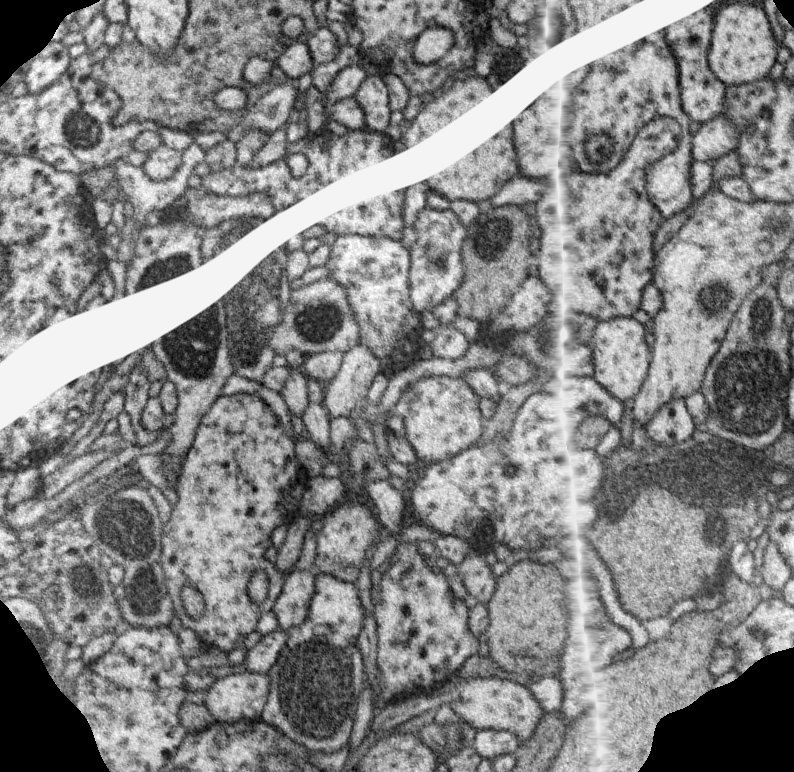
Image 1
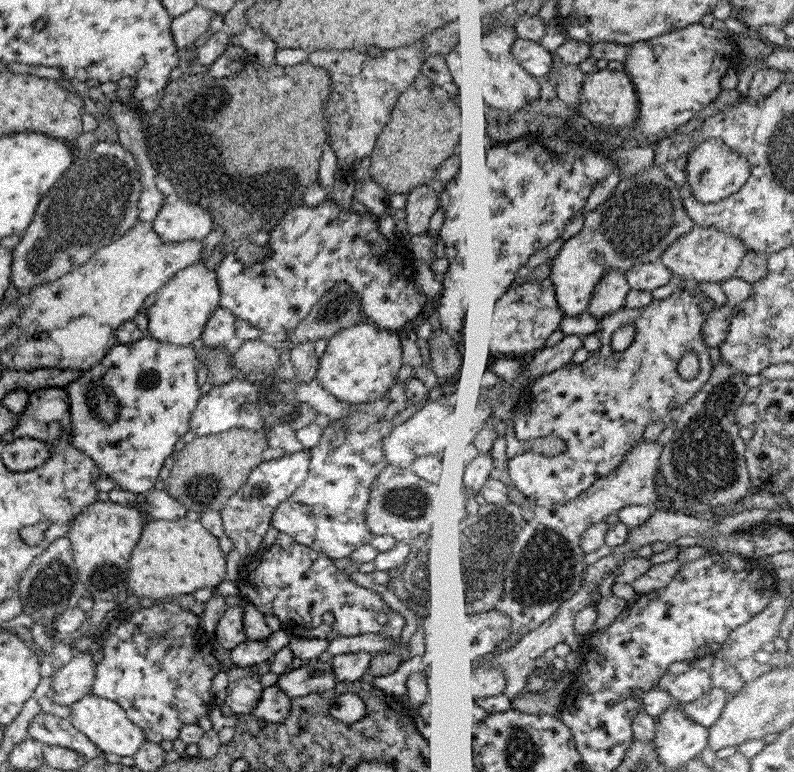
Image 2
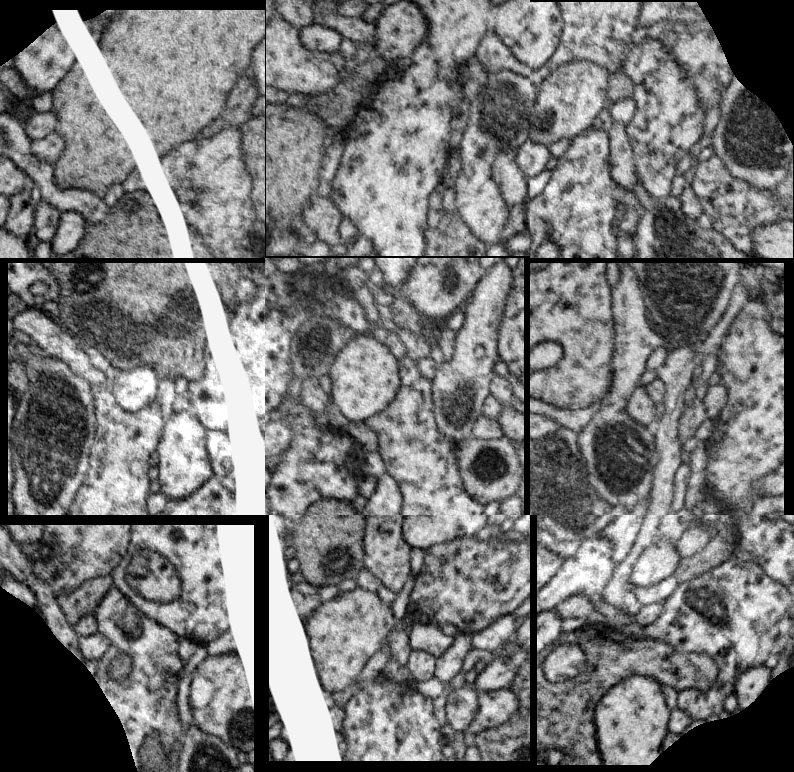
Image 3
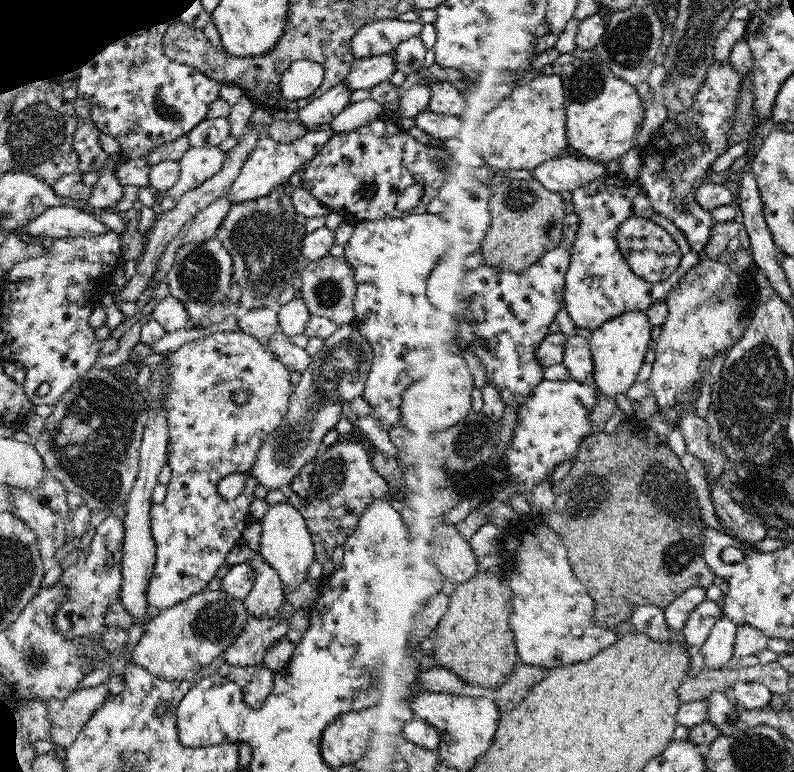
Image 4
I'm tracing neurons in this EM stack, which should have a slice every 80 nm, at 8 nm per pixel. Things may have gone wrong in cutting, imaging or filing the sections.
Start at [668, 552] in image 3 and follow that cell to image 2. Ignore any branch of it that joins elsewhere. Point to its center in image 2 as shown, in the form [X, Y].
[485, 681]

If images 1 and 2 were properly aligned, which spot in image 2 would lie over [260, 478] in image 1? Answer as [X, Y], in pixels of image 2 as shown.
[563, 414]

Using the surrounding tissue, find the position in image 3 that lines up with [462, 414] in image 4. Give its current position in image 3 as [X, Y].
[333, 363]

